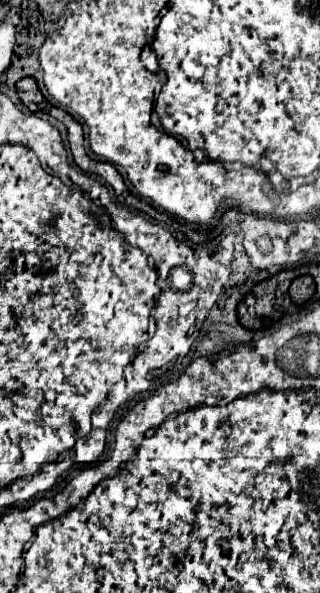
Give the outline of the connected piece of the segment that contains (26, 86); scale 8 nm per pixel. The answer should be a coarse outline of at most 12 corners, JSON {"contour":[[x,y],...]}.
{"contour":[[34,78],[18,80],[16,90],[24,106],[40,110],[44,96]]}

